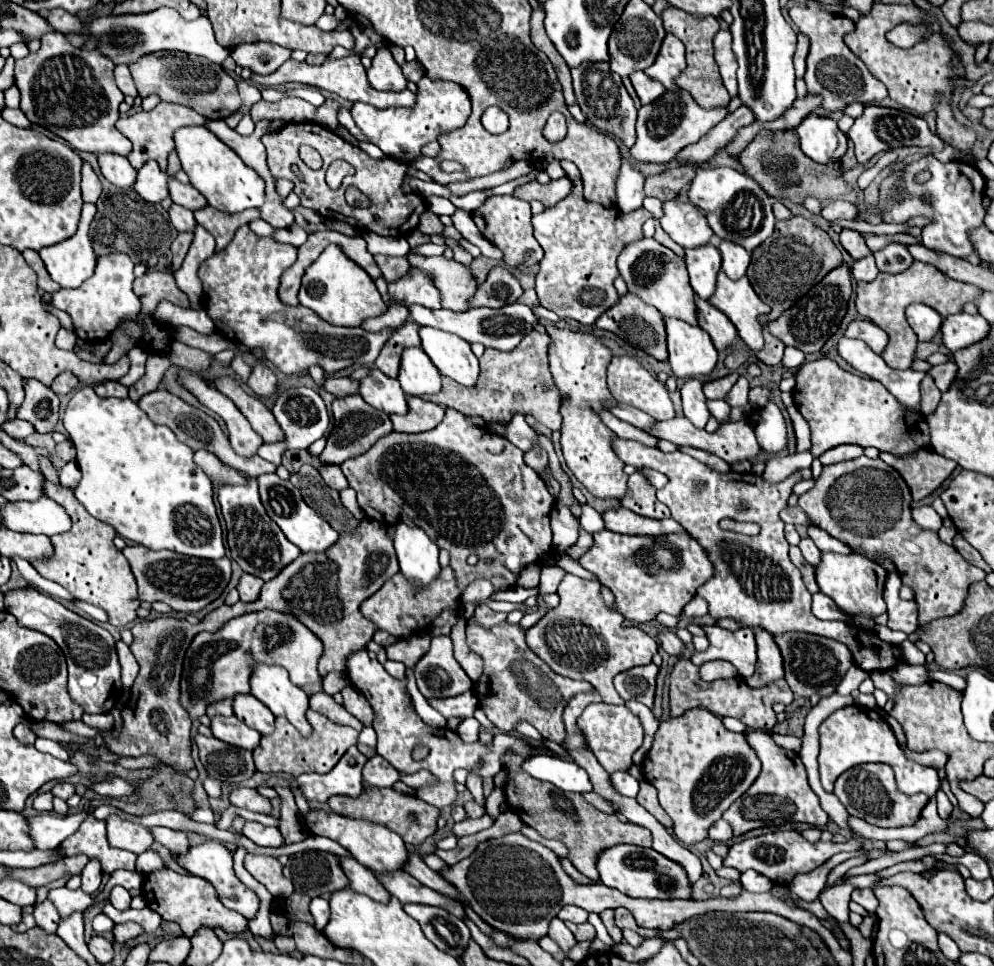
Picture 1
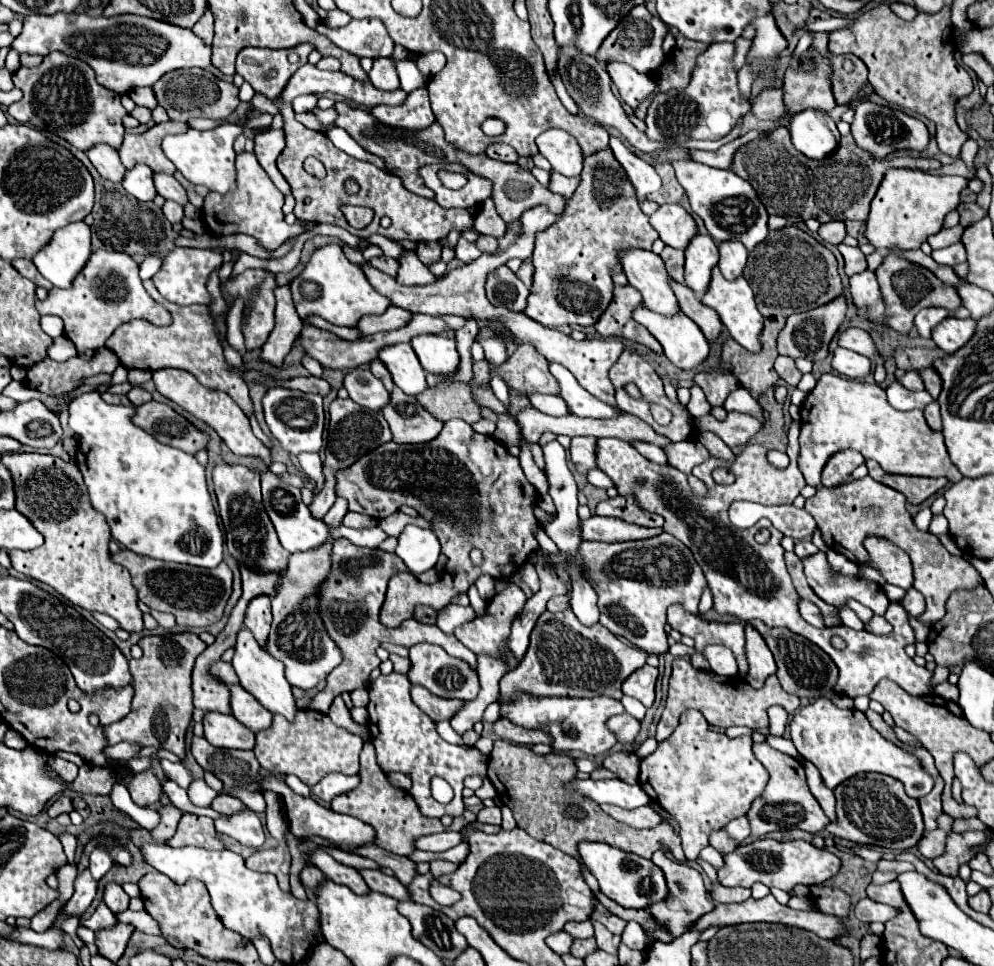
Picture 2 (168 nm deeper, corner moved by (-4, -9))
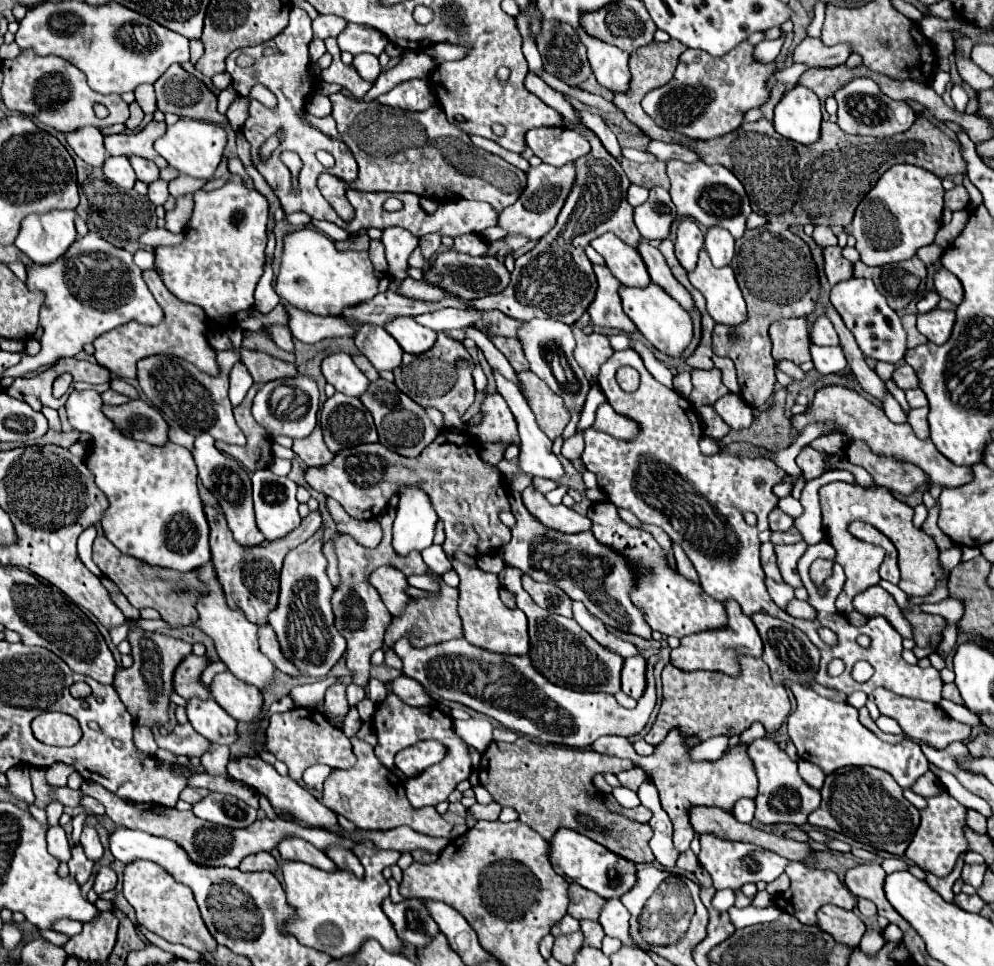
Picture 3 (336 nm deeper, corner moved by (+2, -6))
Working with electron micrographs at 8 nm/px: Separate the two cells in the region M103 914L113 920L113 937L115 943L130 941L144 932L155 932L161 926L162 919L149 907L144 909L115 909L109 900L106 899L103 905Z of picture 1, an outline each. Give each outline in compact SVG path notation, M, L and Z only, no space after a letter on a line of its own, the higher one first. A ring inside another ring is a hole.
M106 899L103 905L103 914L107 915L109 919L113 920L113 924L120 924L125 922L135 922L143 927L144 932L155 932L157 928L161 926L162 919L159 914L155 914L154 911L149 909L149 907L144 907L144 909L126 909L119 910L115 909L109 900Z
M125 922L120 924L114 924L113 937L115 937L115 943L122 943L130 941L133 938L144 933L143 927L135 922Z

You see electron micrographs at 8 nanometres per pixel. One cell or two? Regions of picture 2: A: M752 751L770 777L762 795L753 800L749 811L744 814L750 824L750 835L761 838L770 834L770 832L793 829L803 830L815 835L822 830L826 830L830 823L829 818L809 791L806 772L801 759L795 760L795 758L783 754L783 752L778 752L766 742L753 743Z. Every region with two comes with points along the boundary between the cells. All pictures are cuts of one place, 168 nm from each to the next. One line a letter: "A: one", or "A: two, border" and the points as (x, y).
A: one

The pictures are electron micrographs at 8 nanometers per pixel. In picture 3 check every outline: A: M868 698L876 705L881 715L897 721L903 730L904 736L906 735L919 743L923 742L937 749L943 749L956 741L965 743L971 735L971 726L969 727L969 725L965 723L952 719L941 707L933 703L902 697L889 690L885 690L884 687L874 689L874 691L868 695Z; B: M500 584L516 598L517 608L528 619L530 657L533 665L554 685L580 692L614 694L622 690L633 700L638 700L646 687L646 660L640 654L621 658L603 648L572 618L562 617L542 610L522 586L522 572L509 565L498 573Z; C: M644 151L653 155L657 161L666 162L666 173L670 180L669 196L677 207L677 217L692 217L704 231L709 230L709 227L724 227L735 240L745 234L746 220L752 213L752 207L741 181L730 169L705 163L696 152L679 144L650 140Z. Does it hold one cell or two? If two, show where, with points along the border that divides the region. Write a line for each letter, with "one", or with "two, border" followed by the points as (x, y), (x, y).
A: one
B: two, border (624, 658), (619, 673), (619, 686), (621, 689)
C: two, border (699, 160), (685, 162), (673, 158), (666, 162)

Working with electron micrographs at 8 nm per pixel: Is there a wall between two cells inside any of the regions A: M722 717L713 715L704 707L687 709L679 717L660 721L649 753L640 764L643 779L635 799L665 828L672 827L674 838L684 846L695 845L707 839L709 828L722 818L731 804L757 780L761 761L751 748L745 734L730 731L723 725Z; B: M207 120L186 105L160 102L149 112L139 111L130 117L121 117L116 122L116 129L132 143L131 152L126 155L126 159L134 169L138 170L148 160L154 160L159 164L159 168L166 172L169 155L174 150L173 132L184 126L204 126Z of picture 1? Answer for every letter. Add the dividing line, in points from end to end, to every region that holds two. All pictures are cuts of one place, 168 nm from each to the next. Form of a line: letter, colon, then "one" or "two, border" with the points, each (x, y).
A: two, border (643, 779), (656, 790), (658, 803), (672, 821), (672, 826)
B: one

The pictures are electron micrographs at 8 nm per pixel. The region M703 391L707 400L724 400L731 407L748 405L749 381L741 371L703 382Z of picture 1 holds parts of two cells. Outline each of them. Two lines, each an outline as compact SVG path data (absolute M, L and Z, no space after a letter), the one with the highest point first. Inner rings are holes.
M741 371L732 372L731 375L725 377L716 378L714 381L703 382L703 391L707 400L724 400L727 393L733 387L733 384L737 382L737 378L740 377Z
M741 372L740 377L737 378L737 382L733 384L724 401L731 407L748 405L750 403L748 401L749 389L749 381L745 378L744 373Z

